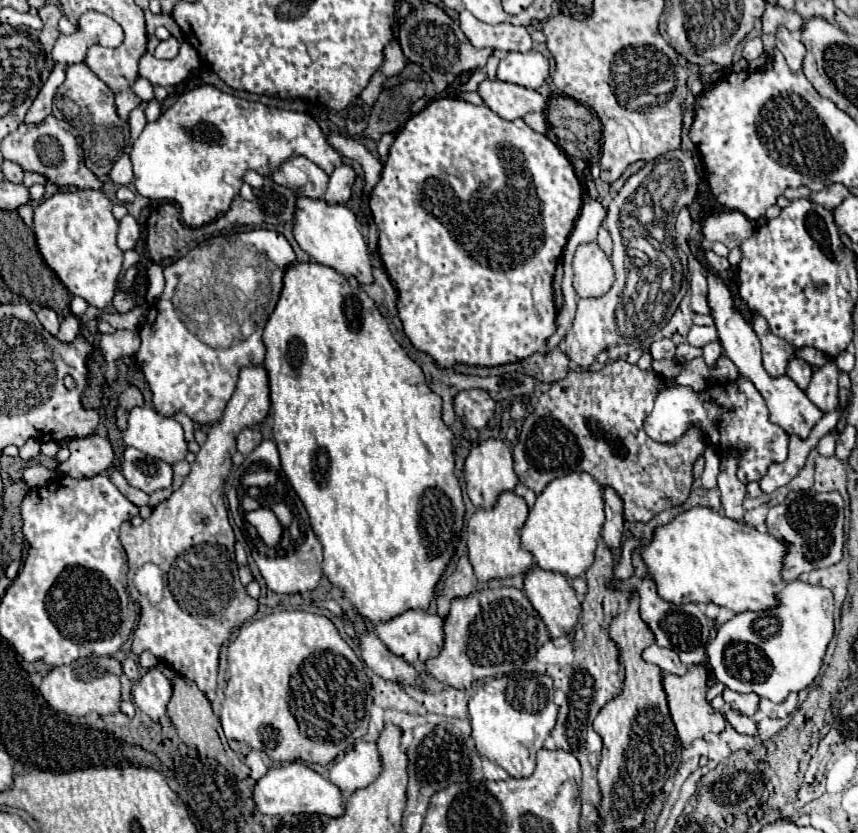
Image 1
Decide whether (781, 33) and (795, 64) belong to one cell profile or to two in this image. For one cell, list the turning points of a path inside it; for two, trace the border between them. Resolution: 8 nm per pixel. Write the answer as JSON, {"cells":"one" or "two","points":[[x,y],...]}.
{"cells":"one","points":[[790,49]]}

